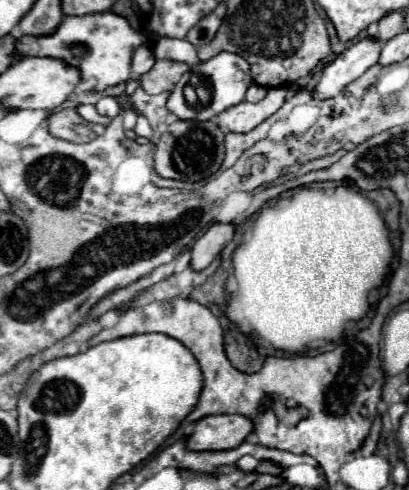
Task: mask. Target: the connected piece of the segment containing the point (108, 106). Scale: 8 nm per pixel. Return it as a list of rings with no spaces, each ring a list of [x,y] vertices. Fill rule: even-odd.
[[[104,96],[104,98],[96,104],[96,110],[98,110],[98,114],[102,114],[102,116],[114,118],[114,116],[118,116],[118,112],[120,112],[120,104],[118,104],[116,98]]]

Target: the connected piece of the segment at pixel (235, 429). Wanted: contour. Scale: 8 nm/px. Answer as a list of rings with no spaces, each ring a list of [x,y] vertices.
[[[240,414],[206,416],[198,420],[194,432],[188,436],[188,448],[190,450],[230,450],[230,448],[240,446],[252,432],[254,432],[254,424],[246,416],[240,416]]]

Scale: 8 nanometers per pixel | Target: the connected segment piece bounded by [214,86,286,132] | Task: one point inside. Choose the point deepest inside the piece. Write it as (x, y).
(243, 117)

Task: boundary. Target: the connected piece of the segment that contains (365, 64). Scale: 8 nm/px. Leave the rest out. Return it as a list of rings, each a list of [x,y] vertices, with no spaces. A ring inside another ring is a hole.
[[[366,36],[360,42],[352,44],[348,50],[338,54],[334,62],[324,70],[320,84],[314,88],[318,98],[332,98],[340,94],[350,82],[354,82],[358,76],[362,76],[368,68],[378,64],[380,52],[384,42]]]

